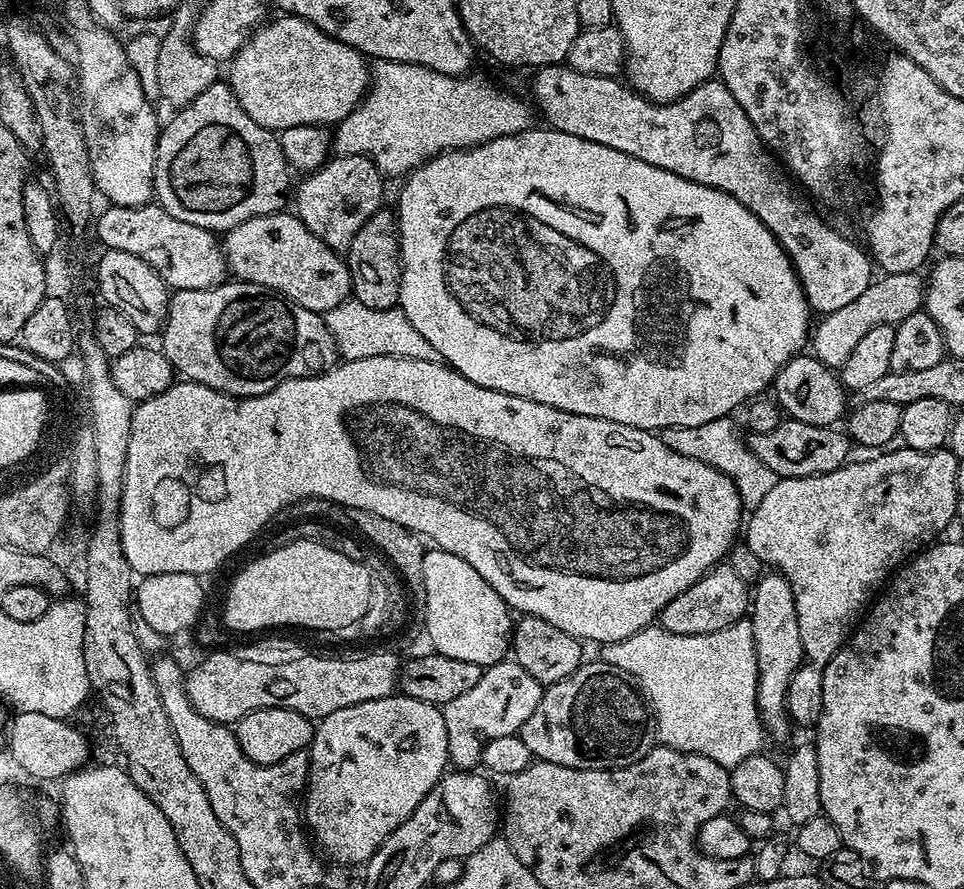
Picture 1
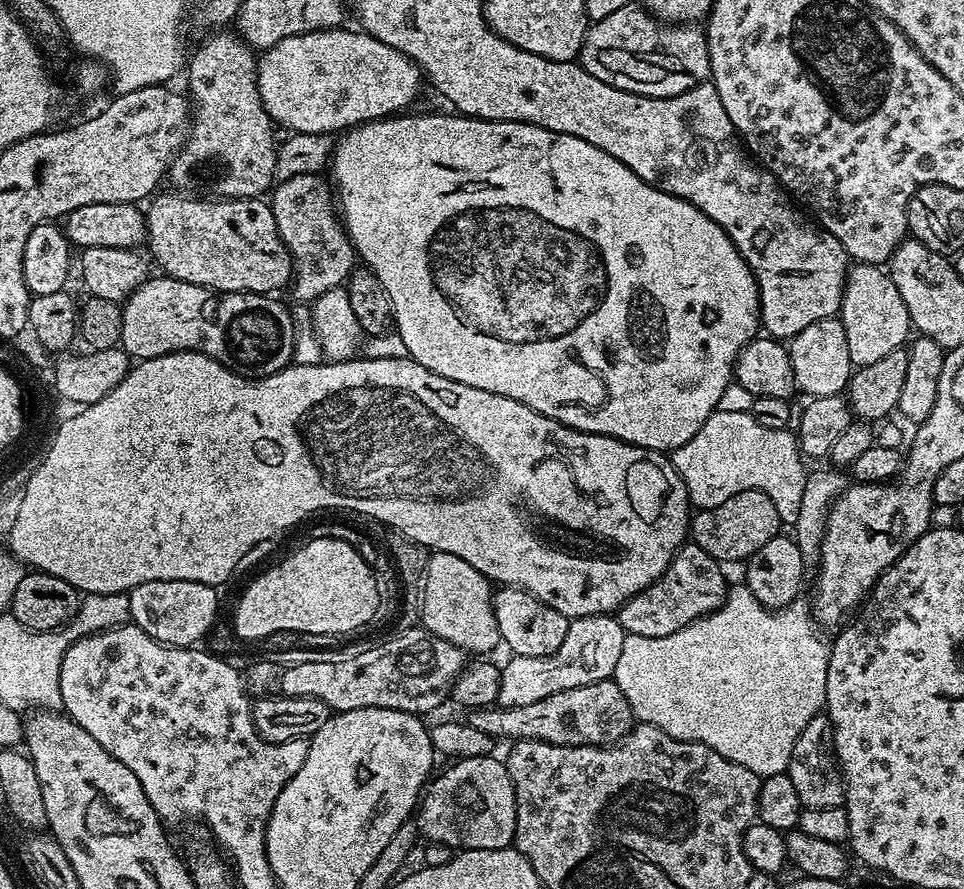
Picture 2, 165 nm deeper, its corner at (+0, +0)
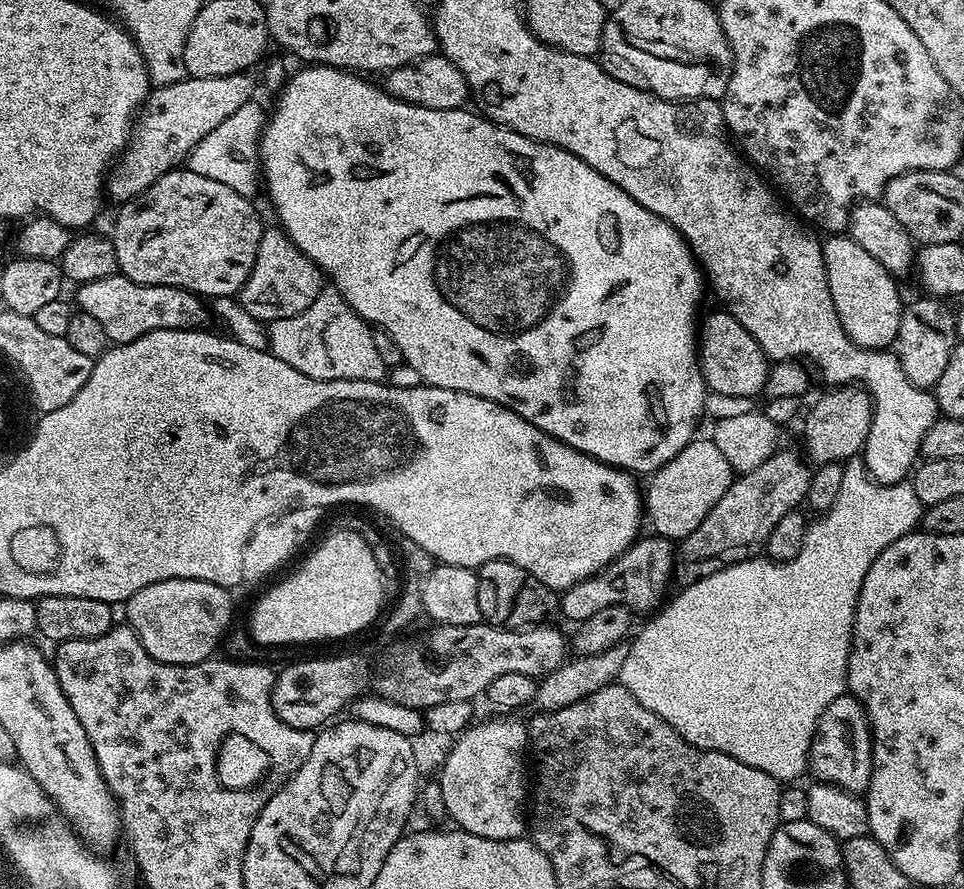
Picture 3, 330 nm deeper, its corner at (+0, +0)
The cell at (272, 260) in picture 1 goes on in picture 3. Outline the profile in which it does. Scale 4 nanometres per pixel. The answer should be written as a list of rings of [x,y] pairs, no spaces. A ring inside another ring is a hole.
[[[187,166],[173,168],[162,174],[162,178],[158,178],[158,182],[150,185],[141,196],[119,205],[116,225],[110,231],[119,275],[139,284],[174,286],[194,292],[201,298],[235,297],[250,278],[258,254],[258,242],[266,227],[252,203],[249,197],[238,194],[238,190],[230,190],[230,186],[214,182],[214,178],[202,178],[202,174],[194,174]]]

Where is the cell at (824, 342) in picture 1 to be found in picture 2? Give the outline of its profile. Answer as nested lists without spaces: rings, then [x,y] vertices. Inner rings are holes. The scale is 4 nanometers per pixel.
[[[839,317],[822,319],[793,336],[788,344],[791,370],[794,371],[797,389],[807,397],[828,397],[841,395],[851,380],[854,365],[847,349],[845,327]]]

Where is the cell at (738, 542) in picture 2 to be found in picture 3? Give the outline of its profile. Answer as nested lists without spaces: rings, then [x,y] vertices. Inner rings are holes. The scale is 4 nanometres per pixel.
[[[694,438],[670,462],[654,472],[649,477],[648,488],[646,484],[644,490],[644,512],[647,521],[648,518],[650,520],[653,533],[673,542],[684,540],[694,532],[699,523],[702,522],[702,518],[706,518],[706,514],[714,508],[715,503],[722,498],[734,479],[734,470],[723,457],[722,450],[718,449],[717,444],[710,438],[700,439]]]

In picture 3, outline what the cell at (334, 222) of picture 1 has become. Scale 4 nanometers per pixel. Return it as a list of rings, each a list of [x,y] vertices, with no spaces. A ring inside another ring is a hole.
[[[279,226],[265,227],[258,242],[258,254],[251,270],[250,278],[238,293],[241,305],[252,316],[265,324],[278,318],[292,318],[302,314],[324,287],[323,269],[317,266]]]

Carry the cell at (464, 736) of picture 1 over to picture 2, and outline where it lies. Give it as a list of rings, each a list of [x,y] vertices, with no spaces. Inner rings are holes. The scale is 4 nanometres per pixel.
[[[615,615],[575,617],[568,625],[562,646],[558,646],[554,654],[542,658],[509,655],[508,661],[503,661],[497,696],[499,707],[530,706],[530,702],[542,702],[542,698],[550,698],[550,694],[562,690],[574,690],[574,686],[590,686],[590,682],[613,679],[625,635]]]

